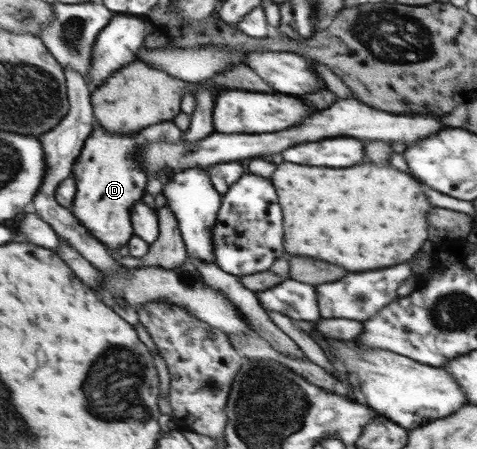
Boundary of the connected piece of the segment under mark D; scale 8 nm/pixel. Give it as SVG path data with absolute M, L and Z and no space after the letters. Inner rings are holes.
M96 125L73 167L73 177L79 189L73 213L99 241L116 250L127 246L135 235L133 209L138 201L142 201L149 181L149 174L138 160L138 153L140 144L137 139L115 137L101 125Z

